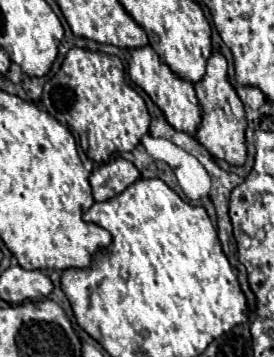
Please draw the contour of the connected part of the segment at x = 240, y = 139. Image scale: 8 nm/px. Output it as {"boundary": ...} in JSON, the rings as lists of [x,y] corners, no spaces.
{"boundary":[[[212,51],[210,59],[208,59],[208,67],[206,73],[202,77],[202,81],[198,81],[194,85],[196,89],[196,97],[198,103],[202,107],[202,121],[196,129],[196,141],[216,159],[224,159],[230,165],[242,165],[246,159],[246,139],[244,139],[244,131],[246,131],[246,115],[244,115],[244,105],[236,93],[236,89],[230,85],[228,81],[228,63],[226,57],[218,51]]]}

